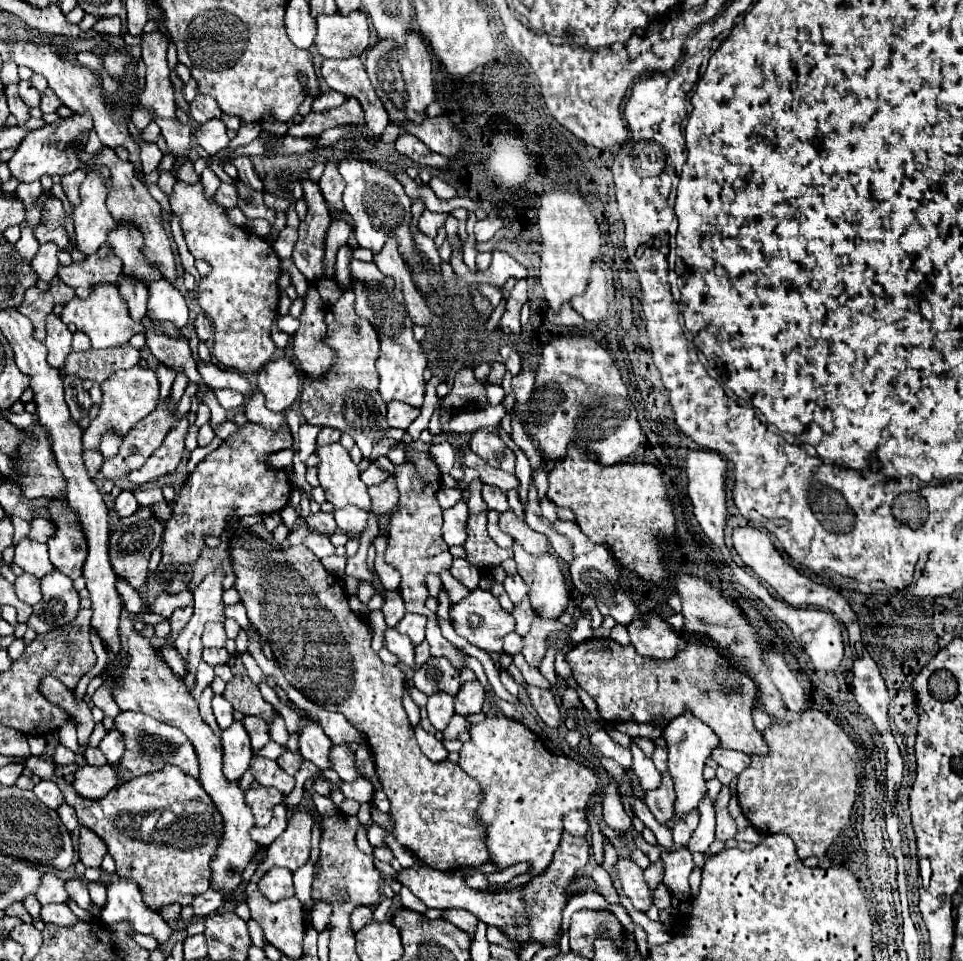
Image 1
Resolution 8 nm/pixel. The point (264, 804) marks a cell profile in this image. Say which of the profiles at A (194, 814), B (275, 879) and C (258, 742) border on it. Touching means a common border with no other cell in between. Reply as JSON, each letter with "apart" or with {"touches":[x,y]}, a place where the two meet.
{"A":"apart","B":"apart","C":"apart"}

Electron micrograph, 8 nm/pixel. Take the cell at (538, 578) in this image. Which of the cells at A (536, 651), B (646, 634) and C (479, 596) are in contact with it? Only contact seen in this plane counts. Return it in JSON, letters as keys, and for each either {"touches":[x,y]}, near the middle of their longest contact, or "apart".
{"A":{"touches":[546,619]},"B":"apart","C":"apart"}

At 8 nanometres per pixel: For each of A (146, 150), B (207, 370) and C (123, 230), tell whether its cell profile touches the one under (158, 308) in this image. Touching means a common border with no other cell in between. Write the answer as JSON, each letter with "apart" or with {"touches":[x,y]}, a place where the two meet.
{"A":"apart","B":"apart","C":{"touches":[155,280]}}

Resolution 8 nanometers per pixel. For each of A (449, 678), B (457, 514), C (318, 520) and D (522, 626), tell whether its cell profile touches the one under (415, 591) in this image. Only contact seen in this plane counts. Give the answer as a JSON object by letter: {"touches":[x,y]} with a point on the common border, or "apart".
{"A":{"touches":[448,659]},"B":{"touches":[441,530]},"C":"apart","D":"apart"}

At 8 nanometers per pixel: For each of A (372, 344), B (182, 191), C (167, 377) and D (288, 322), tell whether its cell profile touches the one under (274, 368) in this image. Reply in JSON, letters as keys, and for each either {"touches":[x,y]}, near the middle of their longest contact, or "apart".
{"A":{"touches":[300,381]},"B":{"touches":[265,364]},"C":"apart","D":"apart"}

